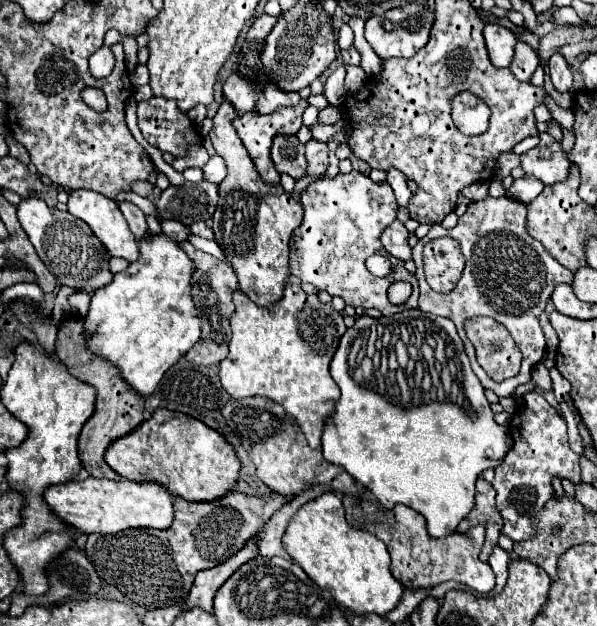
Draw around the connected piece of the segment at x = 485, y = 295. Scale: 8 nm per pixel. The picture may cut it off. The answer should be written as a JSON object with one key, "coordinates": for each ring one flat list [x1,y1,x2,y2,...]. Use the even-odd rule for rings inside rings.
{"coordinates":[[486,197,482,201,474,201,468,205,468,211,458,219,458,225,450,231,446,231,448,237,454,237,460,243,462,255,466,259,466,269,460,279,460,283,450,293,436,293,430,289,424,273,423,247,430,239,438,237,438,225,430,229,426,237,420,239,420,243,414,247,414,263,416,265,416,278,420,283,420,299,418,307,420,311,428,311,434,315,450,317,456,323,456,329,466,345,466,353,470,357,472,369,480,383,486,389,492,389,498,397,512,397,516,387,530,381,532,369,542,361,546,341,544,333,540,329,540,315,546,309,546,303,558,283,572,283,574,273,568,271,564,265,560,265,548,251,544,251,542,243,536,243,528,235,526,227,526,205,508,197],[472,317,494,317,500,321,510,335,514,337,514,343,522,351,522,367,520,373,512,379,504,379,502,383,492,381,480,363,476,361,476,349,466,337,464,323]]}

